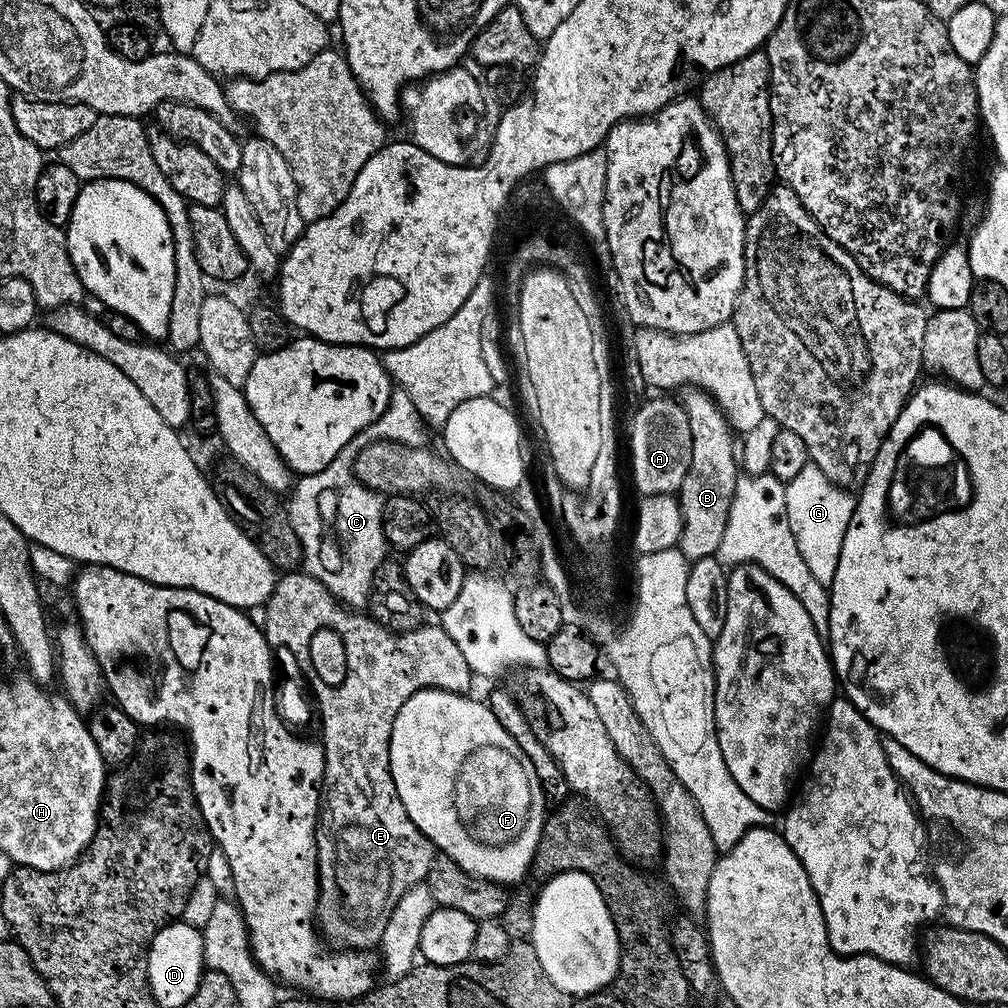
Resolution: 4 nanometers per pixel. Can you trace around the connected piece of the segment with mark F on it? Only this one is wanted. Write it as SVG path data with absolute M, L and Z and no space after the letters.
M424 688L420 692L415 692L410 698L406 698L402 710L398 710L394 718L394 730L390 734L390 774L394 778L398 798L402 806L406 806L406 814L410 814L410 820L418 826L418 830L426 834L426 838L431 841L437 853L458 862L458 866L462 866L462 870L466 870L471 876L481 876L494 884L509 886L508 884L518 883L527 874L528 868L530 872L530 865L536 859L538 842L546 819L546 811L544 812L546 797L538 782L538 774L534 774L534 762L530 762L530 758L522 754L522 746L518 746L518 742L514 742L514 738L510 738L510 734L502 730L498 718L494 718L494 714L483 699L471 700L470 697L471 695L458 692Z

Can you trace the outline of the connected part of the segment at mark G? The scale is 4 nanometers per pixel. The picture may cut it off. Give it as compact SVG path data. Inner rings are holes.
M808 463L802 466L801 472L793 480L784 485L786 490L786 518L790 522L790 530L794 530L794 542L798 542L798 550L806 562L806 573L816 584L821 584L824 590L831 589L834 573L838 570L838 558L842 554L842 538L846 538L846 530L850 526L850 518L856 509L856 496L849 489L840 488L817 464Z

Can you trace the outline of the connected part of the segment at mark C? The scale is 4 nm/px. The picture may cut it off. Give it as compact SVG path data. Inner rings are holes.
M347 448L322 471L300 476L286 507L291 526L302 542L305 572L318 578L342 604L362 610L368 604L374 571L388 554L384 534L386 508L383 497L357 479L353 466L354 454Z

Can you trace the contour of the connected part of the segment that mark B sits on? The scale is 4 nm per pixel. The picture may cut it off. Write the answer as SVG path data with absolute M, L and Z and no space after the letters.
M695 386L689 387L684 394L682 403L690 418L692 431L692 457L690 470L686 470L686 478L678 493L682 510L682 534L678 547L691 562L715 556L722 542L722 530L730 514L730 502L734 498L738 475L738 448L735 443L732 445L734 429L716 401Z

